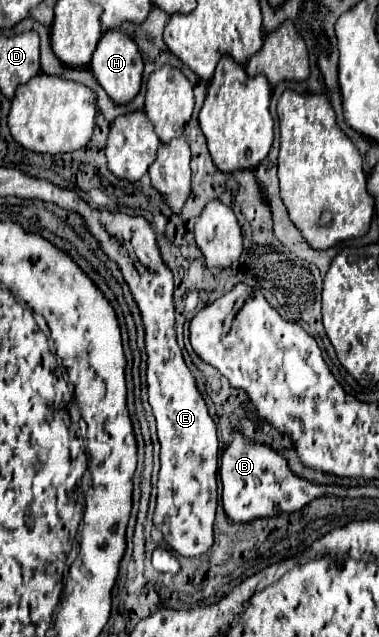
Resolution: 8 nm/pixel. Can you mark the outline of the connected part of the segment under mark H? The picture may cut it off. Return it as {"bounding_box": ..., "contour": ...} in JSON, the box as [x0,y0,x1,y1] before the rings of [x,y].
{"bounding_box":[90,28,144,104],"contour":[[[114,28],[102,34],[102,40],[98,42],[98,48],[94,50],[90,70],[94,78],[100,82],[100,86],[106,90],[106,94],[116,104],[128,104],[140,90],[144,60],[142,60],[142,54],[138,52],[138,46],[120,28]]]}

